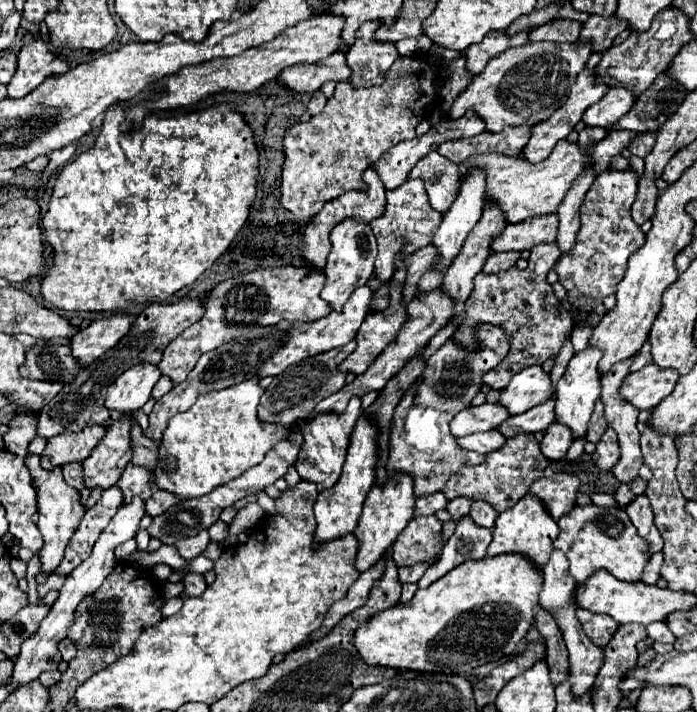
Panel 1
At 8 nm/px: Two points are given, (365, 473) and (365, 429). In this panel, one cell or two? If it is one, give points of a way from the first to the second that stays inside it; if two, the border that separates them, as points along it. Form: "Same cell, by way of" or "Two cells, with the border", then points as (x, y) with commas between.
Same cell, by way of (362, 480), (352, 468), (362, 454)

